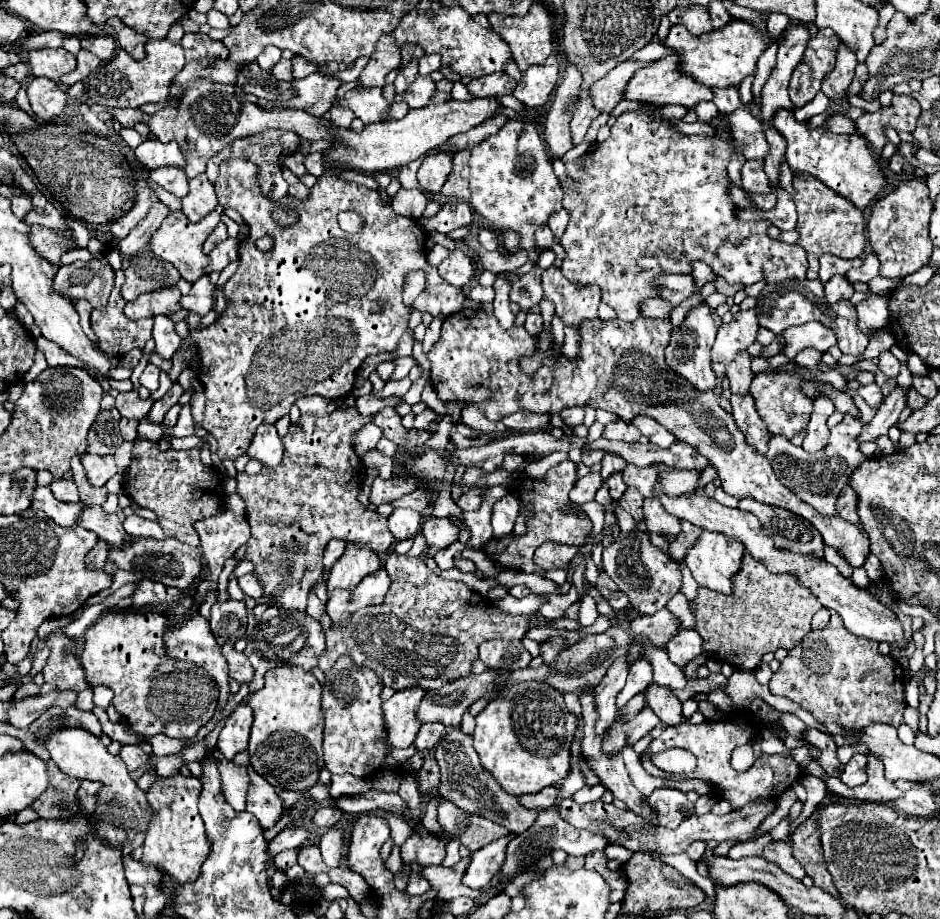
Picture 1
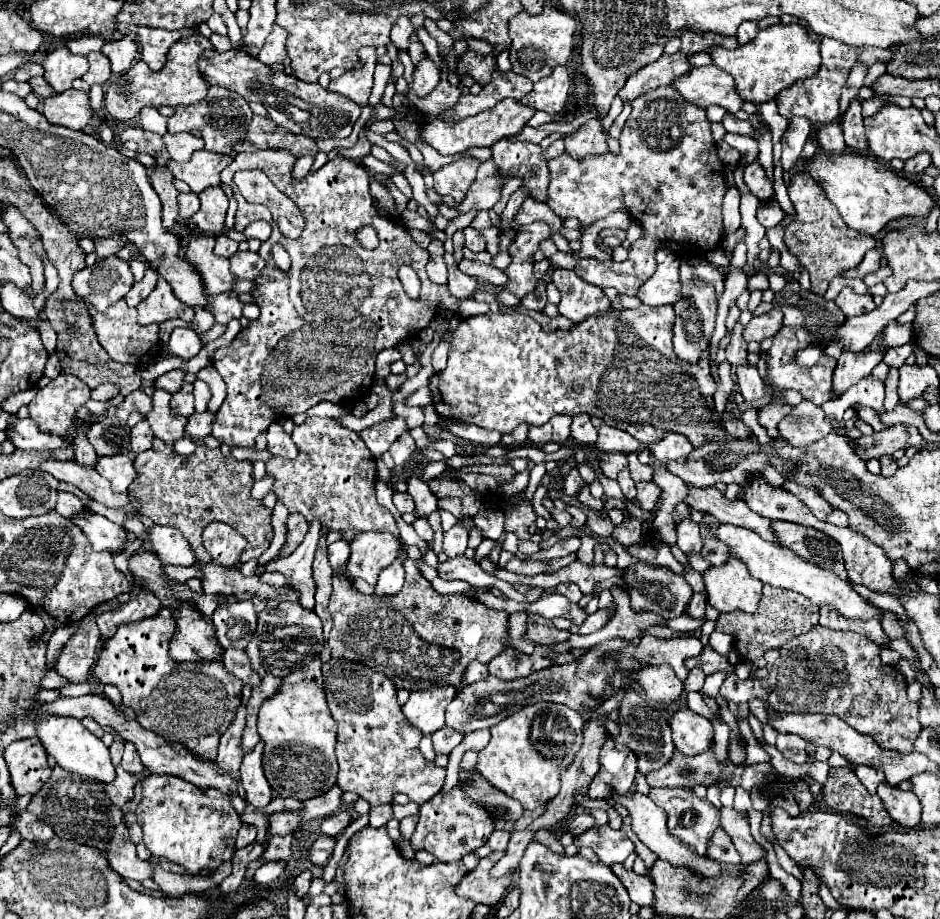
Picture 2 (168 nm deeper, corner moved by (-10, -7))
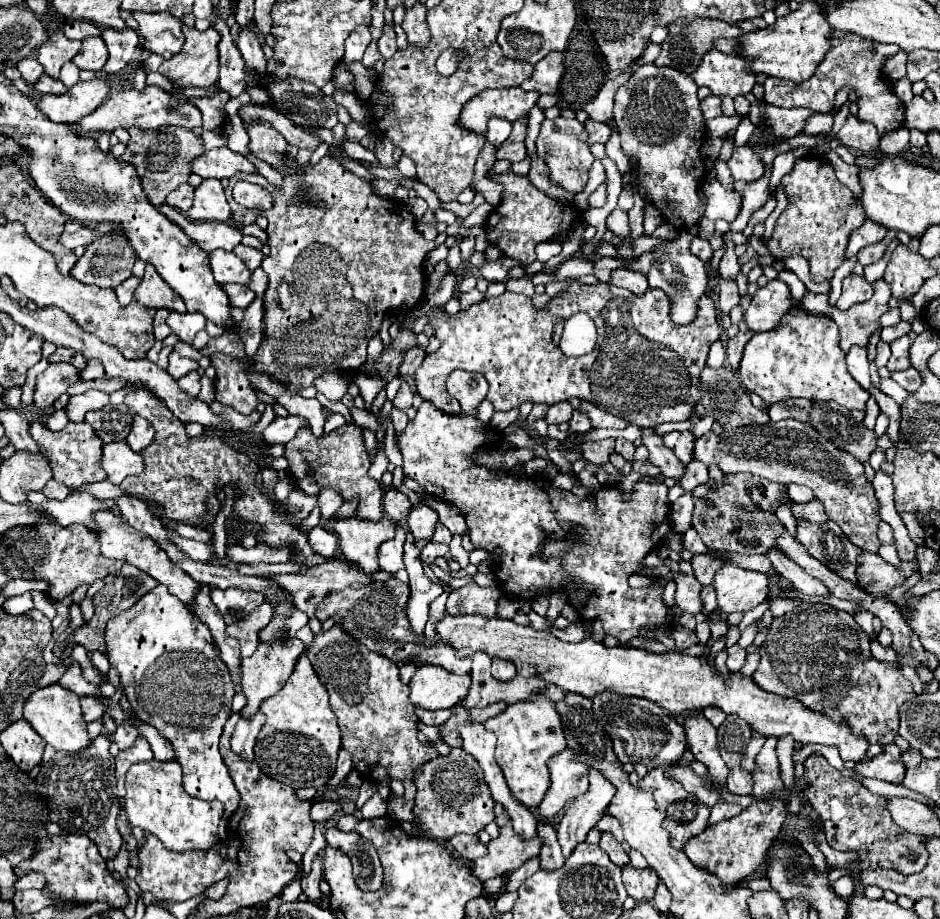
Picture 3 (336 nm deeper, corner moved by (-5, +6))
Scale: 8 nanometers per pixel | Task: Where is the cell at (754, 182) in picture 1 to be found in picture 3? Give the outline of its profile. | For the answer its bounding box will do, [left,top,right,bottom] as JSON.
[727,145,763,181]

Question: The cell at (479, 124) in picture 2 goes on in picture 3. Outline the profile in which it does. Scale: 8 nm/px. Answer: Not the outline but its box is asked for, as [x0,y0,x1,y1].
[461,87,539,135]

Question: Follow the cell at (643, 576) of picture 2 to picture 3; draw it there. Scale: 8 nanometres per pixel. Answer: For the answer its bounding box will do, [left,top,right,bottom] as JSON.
[675,573,703,613]

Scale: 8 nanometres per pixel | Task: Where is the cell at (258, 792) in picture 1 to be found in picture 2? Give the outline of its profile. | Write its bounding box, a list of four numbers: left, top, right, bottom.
[240,742,274,812]

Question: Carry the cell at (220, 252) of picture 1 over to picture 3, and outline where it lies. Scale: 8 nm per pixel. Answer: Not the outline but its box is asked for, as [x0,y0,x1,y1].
[233,245,263,271]

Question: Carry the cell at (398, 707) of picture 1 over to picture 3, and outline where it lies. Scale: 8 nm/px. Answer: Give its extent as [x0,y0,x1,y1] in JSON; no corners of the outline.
[411,665,471,709]

